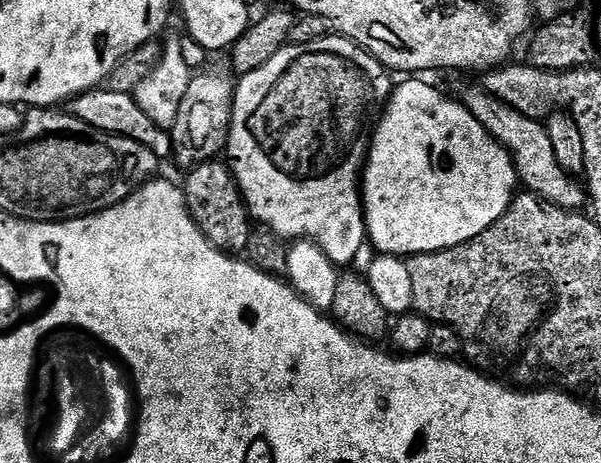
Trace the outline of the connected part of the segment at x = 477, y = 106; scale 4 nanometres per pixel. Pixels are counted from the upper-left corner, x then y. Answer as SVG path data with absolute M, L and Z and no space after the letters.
M482 86L465 89L463 96L461 95L461 103L471 111L473 118L477 118L477 122L481 122L481 126L491 138L511 153L516 177L526 191L535 193L543 200L560 204L568 210L584 207L584 193L575 189L575 184L571 181L574 179L557 162L557 154L553 154L553 142L549 142L549 134L540 121L529 118L513 110L505 102L493 98L493 94L489 94Z

